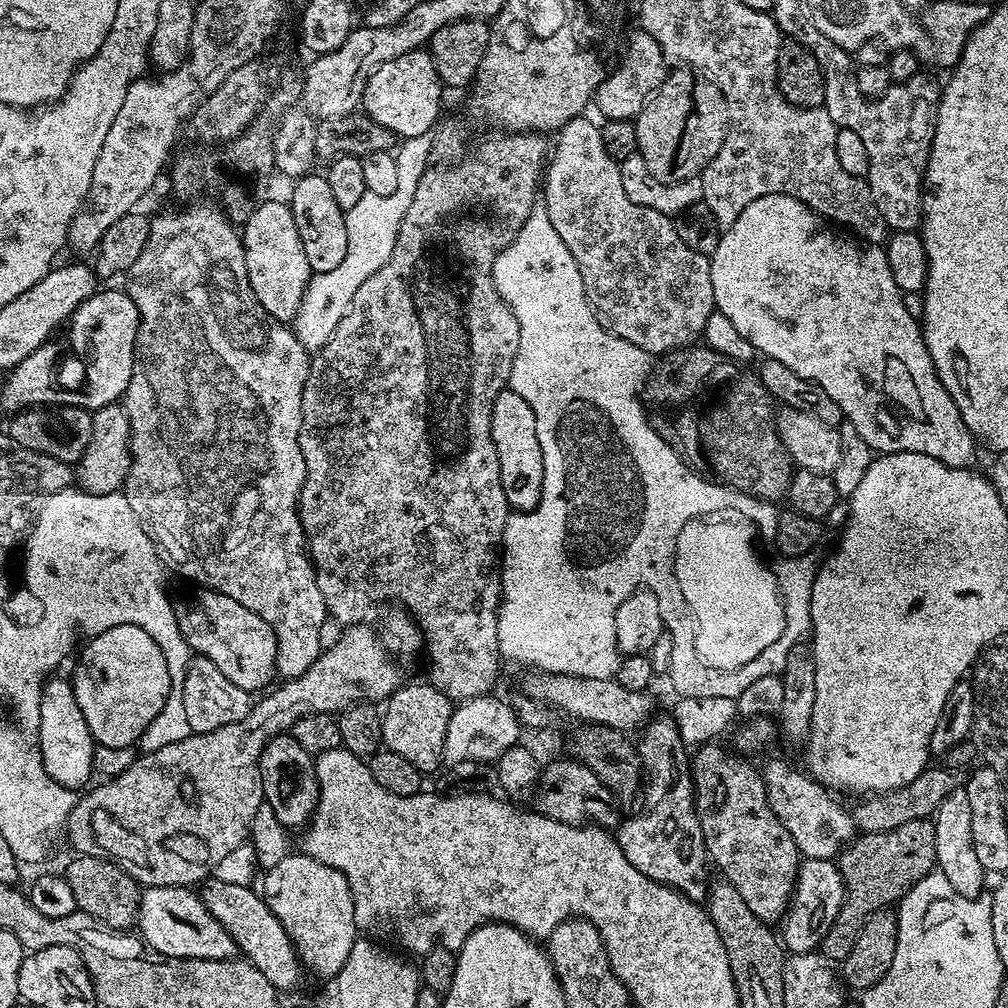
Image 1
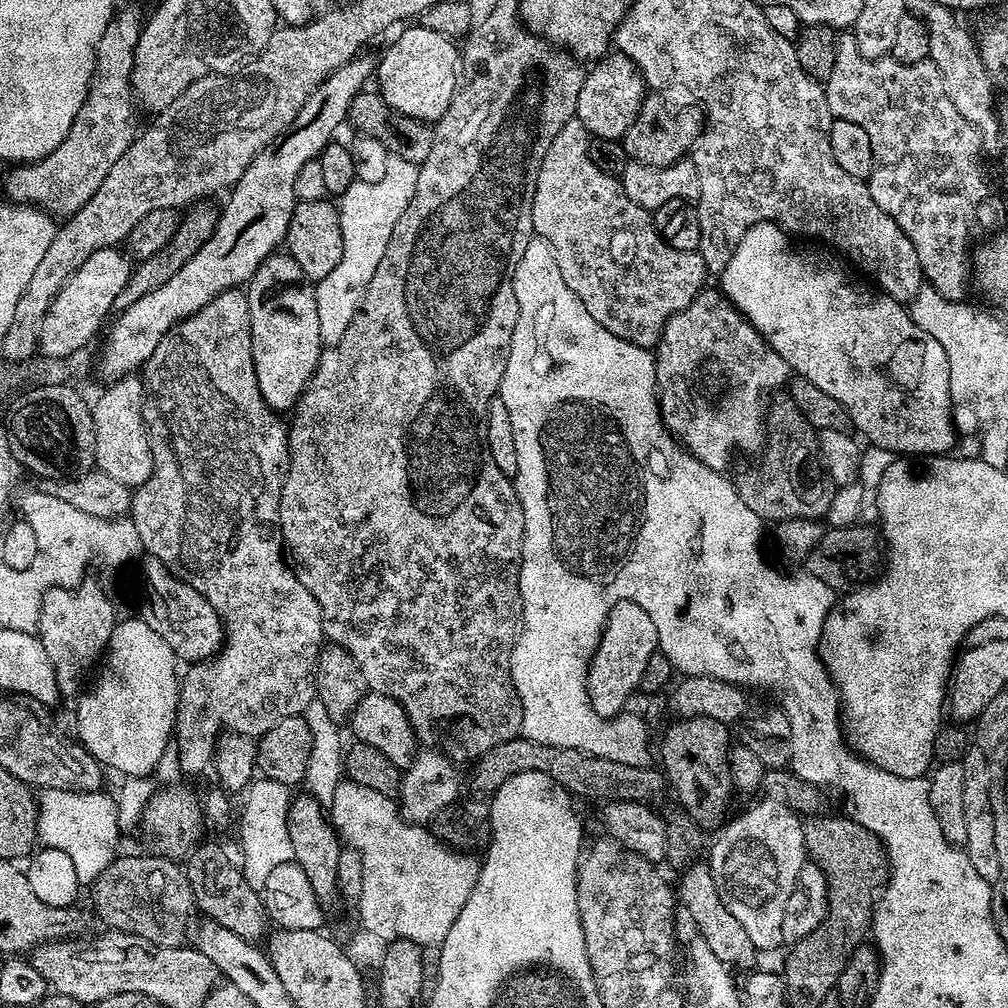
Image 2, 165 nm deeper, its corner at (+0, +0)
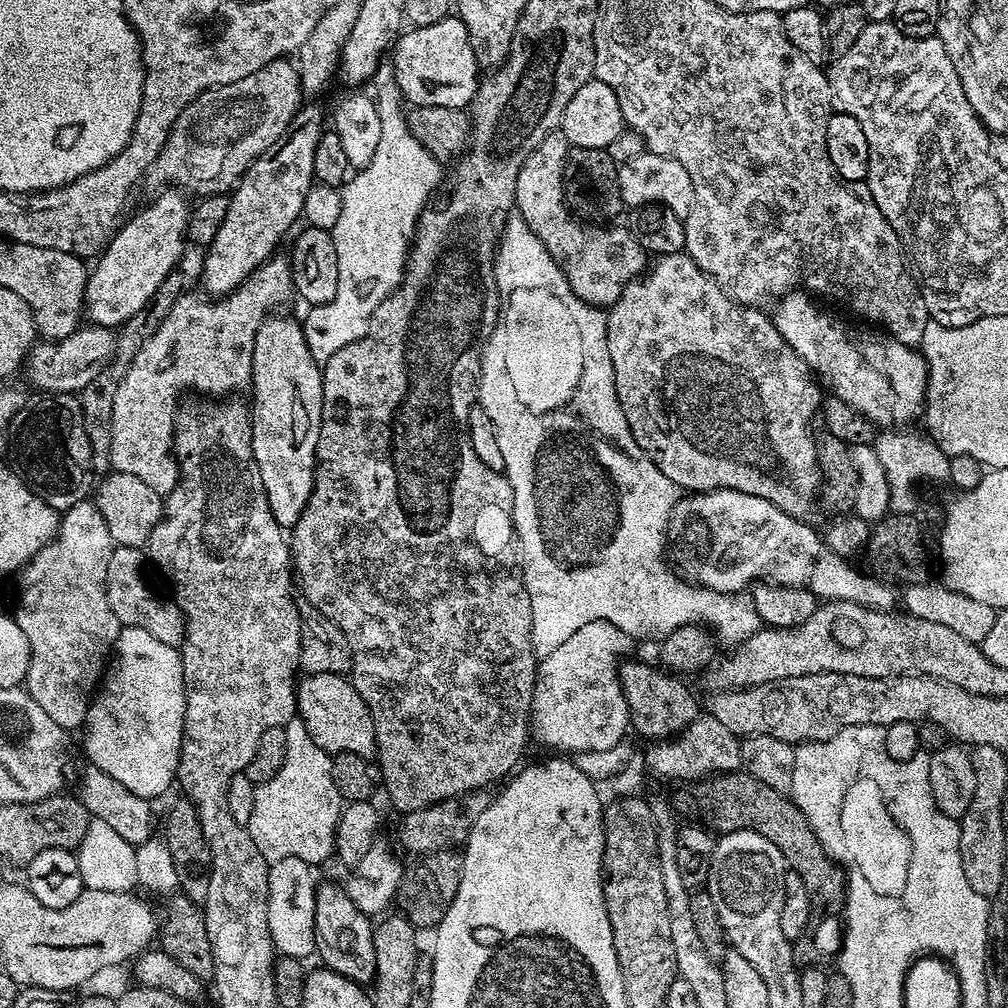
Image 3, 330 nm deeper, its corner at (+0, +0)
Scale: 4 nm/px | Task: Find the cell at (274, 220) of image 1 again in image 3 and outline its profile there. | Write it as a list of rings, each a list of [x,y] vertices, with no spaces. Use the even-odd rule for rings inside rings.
[[[269,315],[262,322],[254,342],[250,415],[254,462],[258,462],[258,474],[262,474],[262,486],[266,486],[274,518],[288,530],[298,522],[316,481],[324,373],[310,354],[303,323],[292,316],[276,315]]]

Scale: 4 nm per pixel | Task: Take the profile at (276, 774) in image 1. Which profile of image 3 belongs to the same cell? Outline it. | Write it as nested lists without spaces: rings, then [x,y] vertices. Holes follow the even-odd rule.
[[[321,883],[316,890],[314,906],[315,955],[320,956],[323,967],[334,970],[354,983],[368,986],[375,981],[376,963],[374,962],[374,942],[372,941],[373,921],[362,910],[350,902],[348,892],[339,883]]]

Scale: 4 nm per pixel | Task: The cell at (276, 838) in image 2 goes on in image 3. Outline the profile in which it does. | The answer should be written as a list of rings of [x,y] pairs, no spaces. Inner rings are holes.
[[[298,718],[284,728],[286,759],[283,766],[254,794],[254,811],[246,826],[254,846],[268,861],[302,858],[309,866],[317,866],[336,847],[336,827],[340,821],[342,799],[331,778],[333,757],[322,751],[310,738],[310,730]]]

